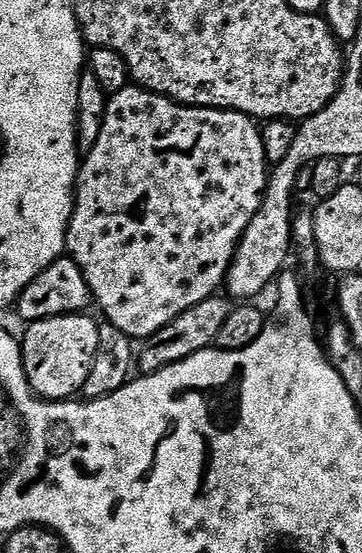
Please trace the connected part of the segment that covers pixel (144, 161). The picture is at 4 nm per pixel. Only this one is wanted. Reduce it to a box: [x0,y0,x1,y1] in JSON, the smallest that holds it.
[67,87,270,339]

